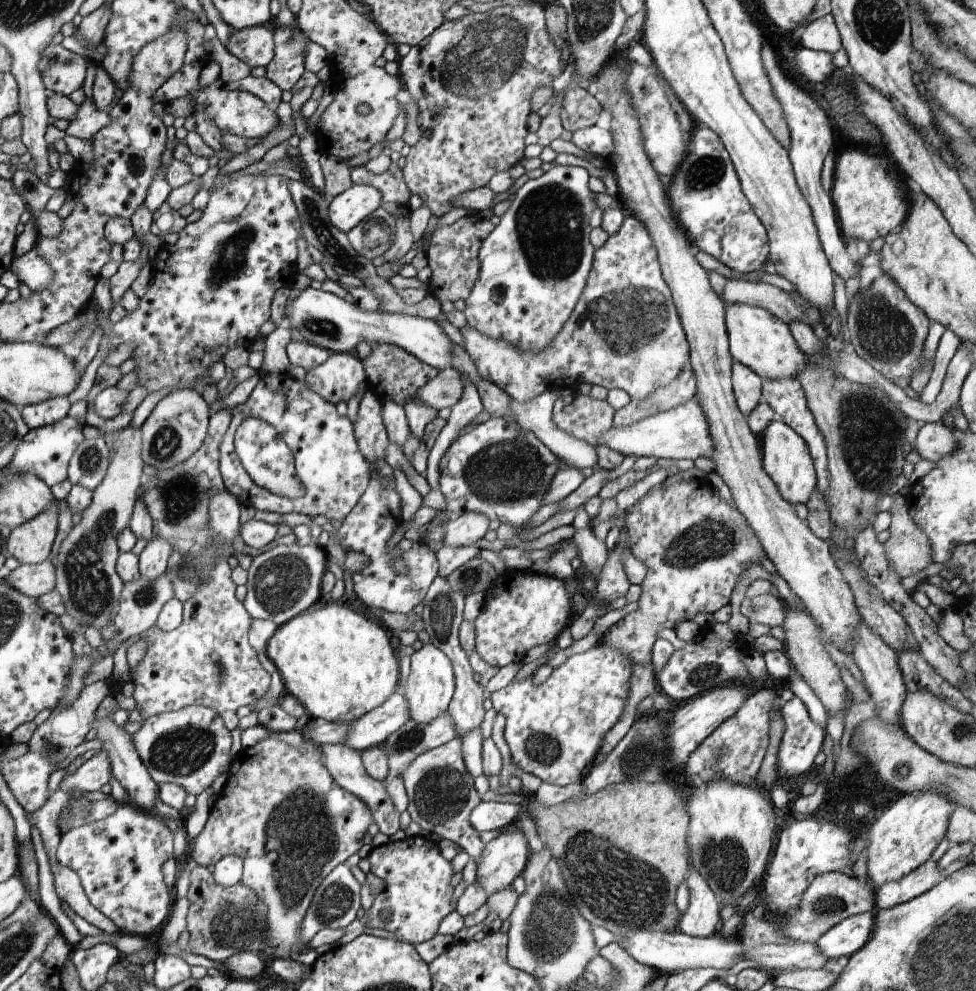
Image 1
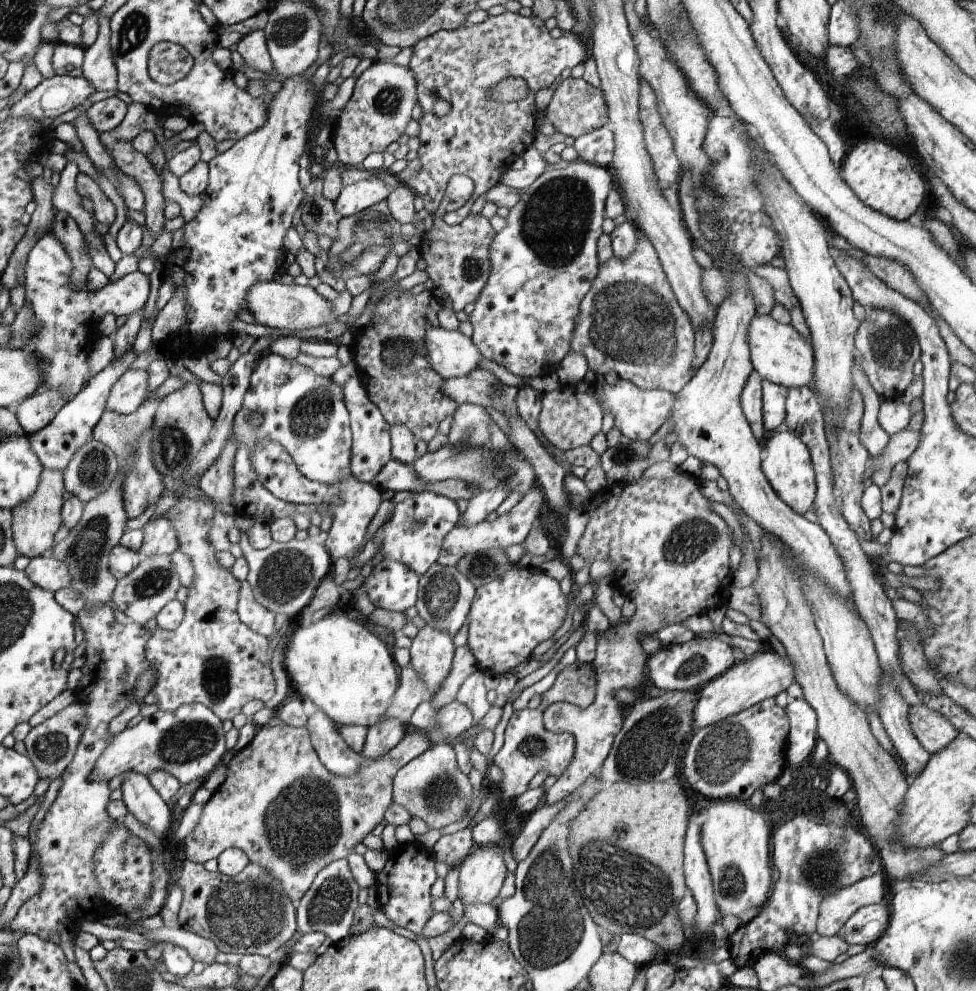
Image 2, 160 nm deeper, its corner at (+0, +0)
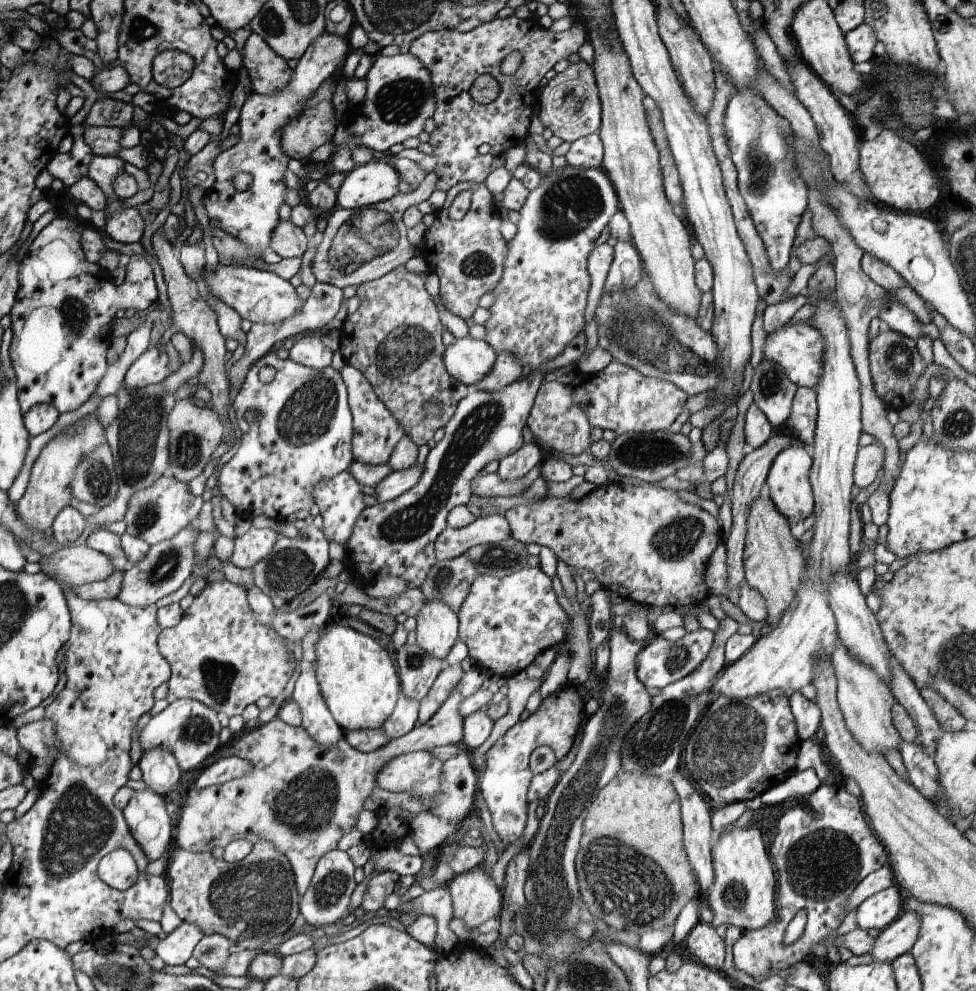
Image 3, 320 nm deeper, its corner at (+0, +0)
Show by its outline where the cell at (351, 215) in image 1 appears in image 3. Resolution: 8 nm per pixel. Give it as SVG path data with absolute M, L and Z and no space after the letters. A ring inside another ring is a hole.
M378 160L369 161L352 169L337 190L337 207L356 210L372 206L396 196L400 184L398 172Z

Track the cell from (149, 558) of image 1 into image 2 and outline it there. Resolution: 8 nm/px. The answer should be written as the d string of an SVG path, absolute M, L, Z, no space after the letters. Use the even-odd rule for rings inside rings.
M167 514L152 518L141 528L143 543L139 554L141 557L152 555L171 555L179 548L177 530Z

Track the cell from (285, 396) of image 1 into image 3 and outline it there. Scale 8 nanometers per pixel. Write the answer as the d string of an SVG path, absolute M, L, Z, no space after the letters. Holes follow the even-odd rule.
M274 350L268 351L264 356L261 356L258 360L254 361L254 364L247 370L245 379L243 380L242 386L234 398L233 407L237 416L237 423L242 431L241 446L232 456L229 462L227 462L221 472L220 476L215 480L217 483L215 492L220 496L224 496L232 506L235 508L235 512L238 517L242 519L256 518L257 516L267 516L268 518L274 518L278 524L289 524L295 516L294 514L300 514L300 510L316 510L317 498L315 497L315 487L319 487L323 482L330 482L334 477L338 477L340 473L350 470L351 462L354 460L354 448L352 441L354 440L355 426L352 426L352 413L350 411L350 403L347 401L347 385L342 382L342 375L339 370L336 370L330 365L326 368L316 370L310 367L305 367L300 363L291 361L286 355L283 355ZM264 366L272 366L276 370L275 378L269 384L263 384L258 379L258 370L264 368ZM248 410L256 410L259 417L256 423L247 423L244 418L244 414Z

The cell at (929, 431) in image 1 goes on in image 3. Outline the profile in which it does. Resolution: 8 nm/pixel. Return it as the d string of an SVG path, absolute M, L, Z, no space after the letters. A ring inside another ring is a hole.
M878 443L859 447L853 470L856 490L866 488L874 481L882 462L885 462L885 449Z

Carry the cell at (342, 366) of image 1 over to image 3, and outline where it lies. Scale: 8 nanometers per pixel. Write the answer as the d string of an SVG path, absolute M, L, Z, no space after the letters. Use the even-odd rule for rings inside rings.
M308 332L297 336L285 355L295 363L320 370L330 365L333 352L324 344L322 333Z

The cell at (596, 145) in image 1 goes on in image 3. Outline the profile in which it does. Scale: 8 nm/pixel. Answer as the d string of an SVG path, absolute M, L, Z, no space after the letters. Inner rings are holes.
M596 131L571 143L565 157L567 164L573 167L602 168L603 154L603 142Z

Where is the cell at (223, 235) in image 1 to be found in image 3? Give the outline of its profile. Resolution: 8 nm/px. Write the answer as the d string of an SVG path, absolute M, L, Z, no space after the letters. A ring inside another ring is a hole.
M324 31L307 52L299 58L291 82L273 95L259 95L252 92L245 100L239 116L240 141L230 149L222 151L213 162L215 183L206 192L206 212L210 224L219 227L228 235L243 241L247 254L240 259L219 257L220 265L238 265L239 267L256 267L255 262L263 260L262 252L276 241L280 206L286 200L286 184L284 184L284 168L290 160L282 147L283 126L297 121L305 109L305 102L314 97L324 81L332 77L338 64L344 60L348 52L346 36ZM240 172L252 175L252 186L246 192L238 192L234 188L234 178Z

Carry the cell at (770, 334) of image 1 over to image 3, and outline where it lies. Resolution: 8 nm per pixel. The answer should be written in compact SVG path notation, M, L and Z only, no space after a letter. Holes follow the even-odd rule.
M786 325L767 335L763 358L776 361L788 378L798 387L815 388L821 379L825 363L825 340L823 334L810 325Z

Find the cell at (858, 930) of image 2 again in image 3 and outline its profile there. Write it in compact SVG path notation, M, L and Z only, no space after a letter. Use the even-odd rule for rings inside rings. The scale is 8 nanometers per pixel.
M892 884L859 904L856 914L858 928L866 932L872 928L881 931L898 919L903 912L904 902L900 890Z

